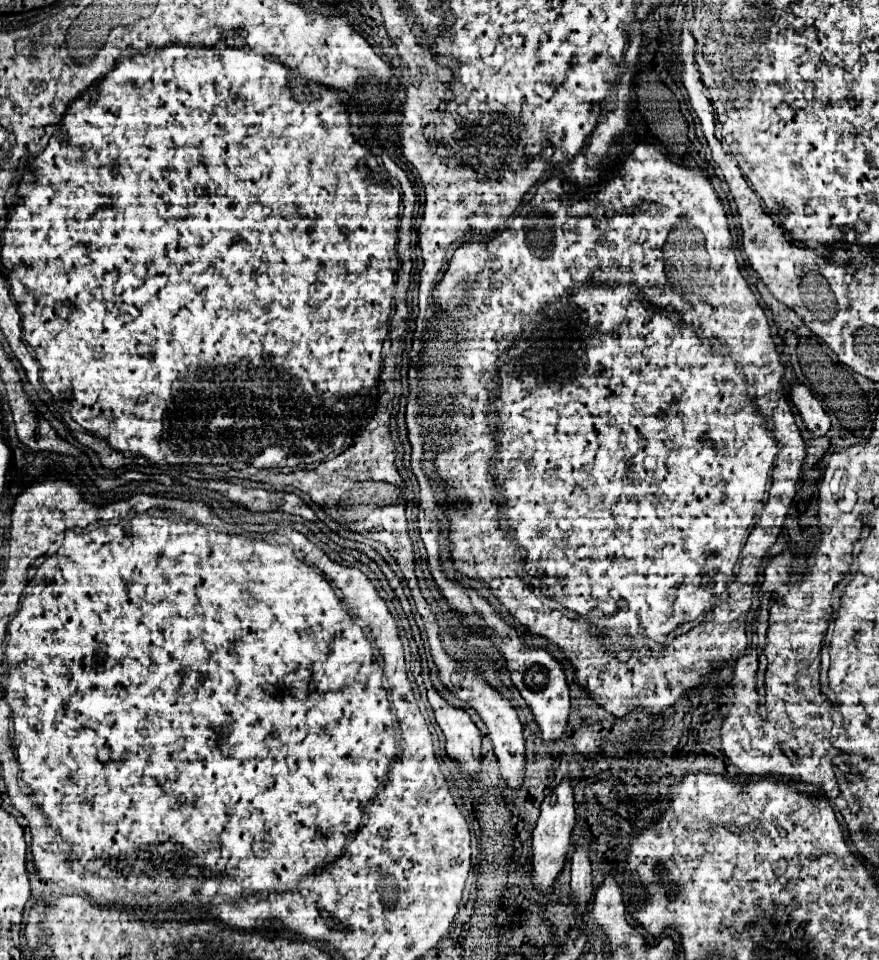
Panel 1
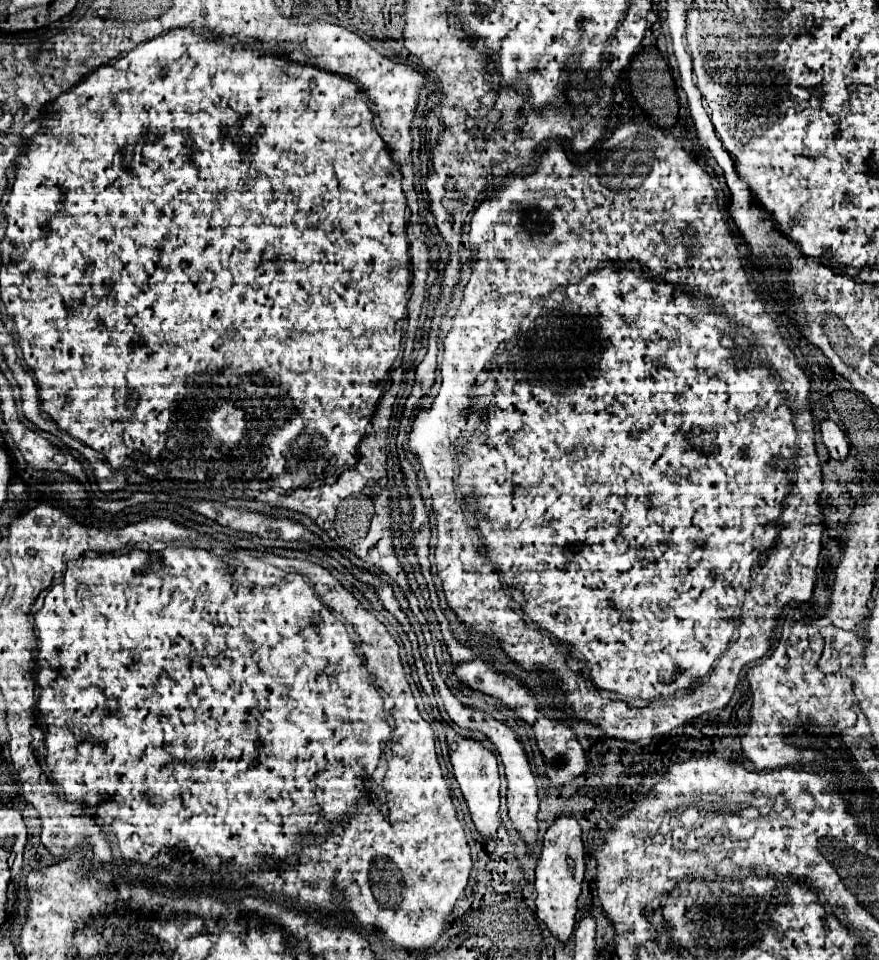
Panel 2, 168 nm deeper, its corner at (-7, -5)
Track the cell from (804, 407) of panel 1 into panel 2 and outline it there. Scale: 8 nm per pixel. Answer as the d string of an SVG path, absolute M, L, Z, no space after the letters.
M823 419L821 421L821 435L823 435L823 443L829 449L829 455L833 459L845 459L849 453L849 441L845 437L845 433L837 427L837 423L833 423L831 419Z

